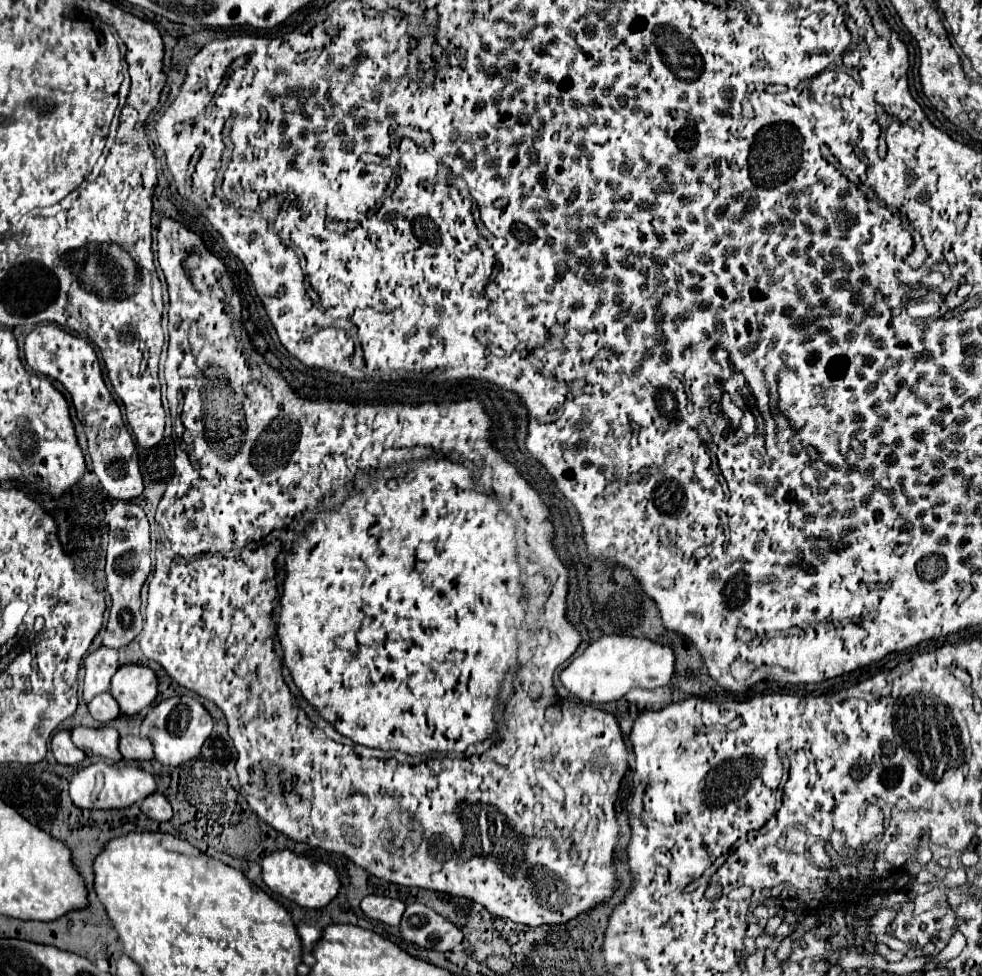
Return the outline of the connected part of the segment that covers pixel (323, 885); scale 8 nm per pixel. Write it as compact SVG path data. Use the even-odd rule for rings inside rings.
M289 849L269 853L263 859L261 867L263 867L263 873L261 873L263 881L265 881L265 885L273 893L277 893L277 895L281 895L281 897L301 905L301 907L307 907L307 909L321 909L321 907L325 907L337 895L339 885L341 885L333 867L329 867L323 861L315 861L311 857L295 855Z

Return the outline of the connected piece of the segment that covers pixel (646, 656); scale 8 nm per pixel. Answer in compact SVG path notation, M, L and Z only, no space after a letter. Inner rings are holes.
M607 635L589 643L589 647L559 673L559 681L571 695L585 703L607 703L621 699L635 687L657 689L667 685L673 675L673 661L673 651L667 645L649 639Z

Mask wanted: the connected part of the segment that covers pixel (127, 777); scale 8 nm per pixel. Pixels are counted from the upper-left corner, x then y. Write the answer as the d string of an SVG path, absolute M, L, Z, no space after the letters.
M99 761L95 765L77 771L69 783L71 799L81 809L123 809L137 801L143 801L153 791L155 791L155 779L147 771L139 767L115 765L105 761Z

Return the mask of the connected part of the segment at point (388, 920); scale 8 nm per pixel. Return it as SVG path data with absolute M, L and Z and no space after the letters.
M369 895L361 901L361 911L375 921L385 925L399 925L401 915L405 911L405 903L401 899L391 899L383 895Z

